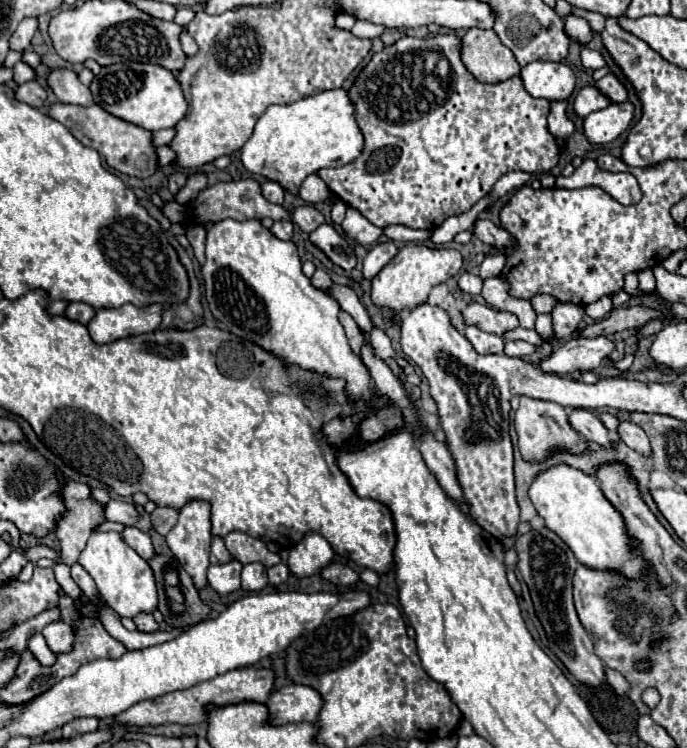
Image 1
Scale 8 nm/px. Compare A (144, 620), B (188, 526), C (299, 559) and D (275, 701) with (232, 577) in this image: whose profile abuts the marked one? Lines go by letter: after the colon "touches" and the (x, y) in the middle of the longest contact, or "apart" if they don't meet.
A: apart
B: touches (206, 575)
C: apart
D: apart

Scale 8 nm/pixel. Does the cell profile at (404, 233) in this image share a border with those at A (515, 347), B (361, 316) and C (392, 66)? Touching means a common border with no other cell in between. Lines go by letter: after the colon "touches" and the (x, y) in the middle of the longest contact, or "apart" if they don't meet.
A: apart
B: apart
C: touches (408, 226)

